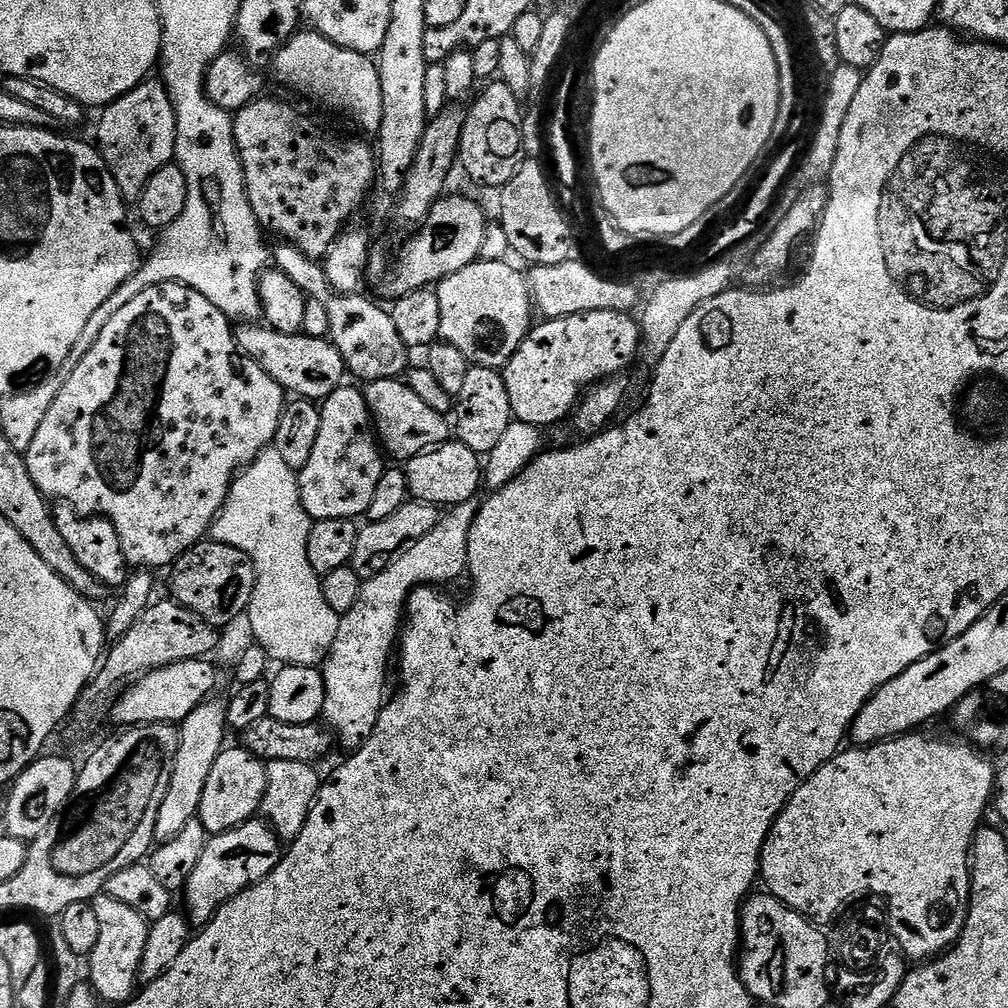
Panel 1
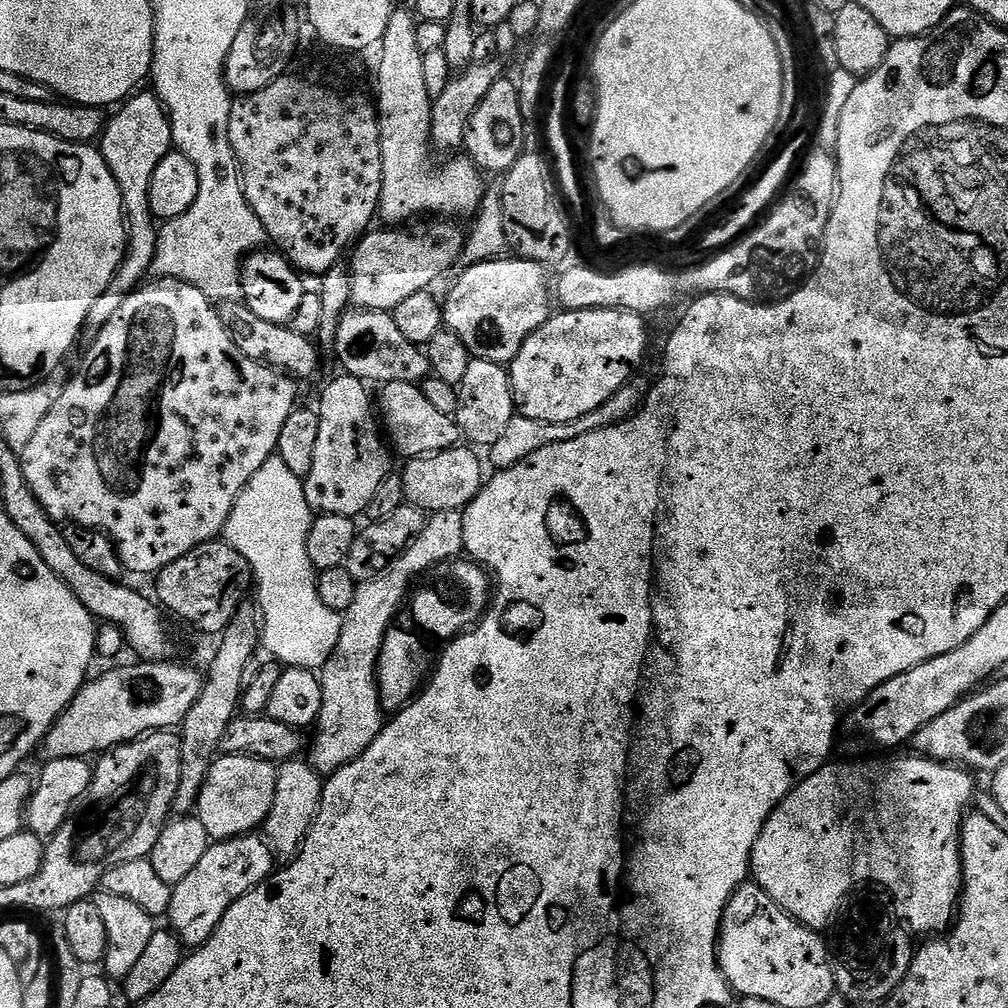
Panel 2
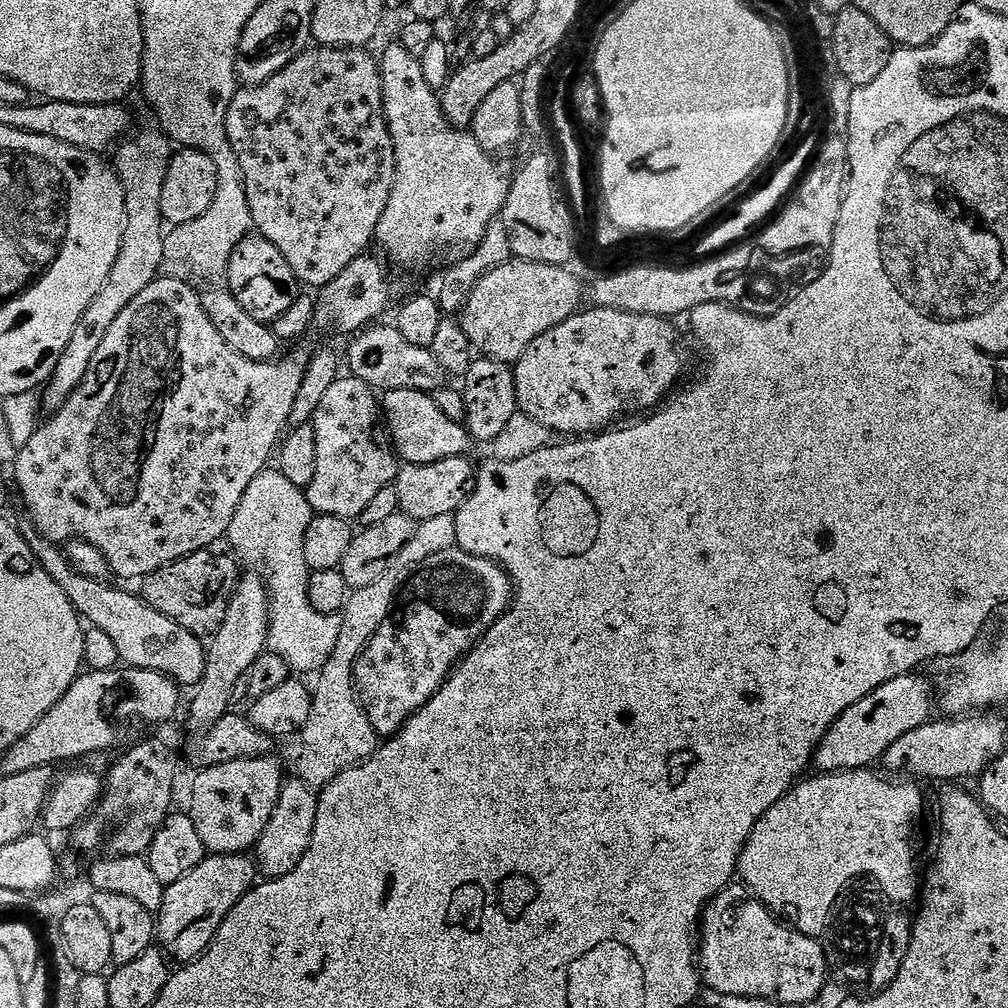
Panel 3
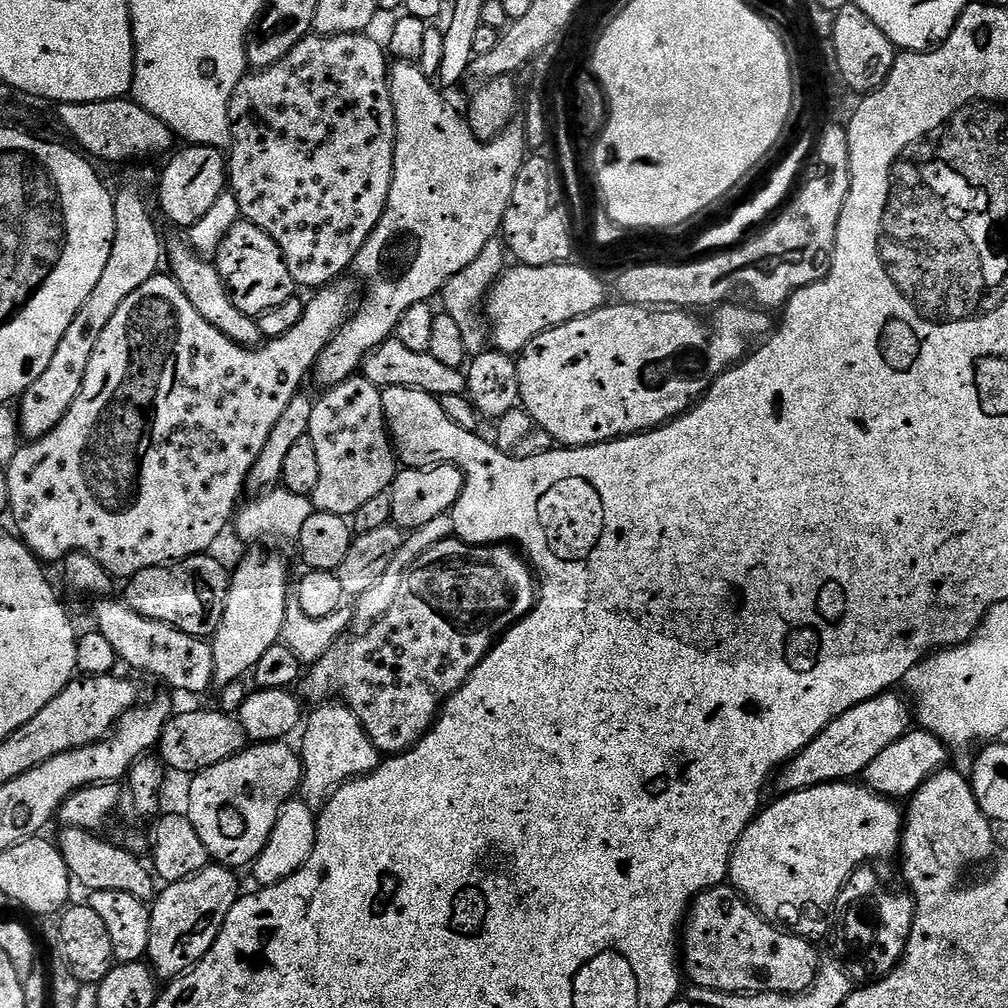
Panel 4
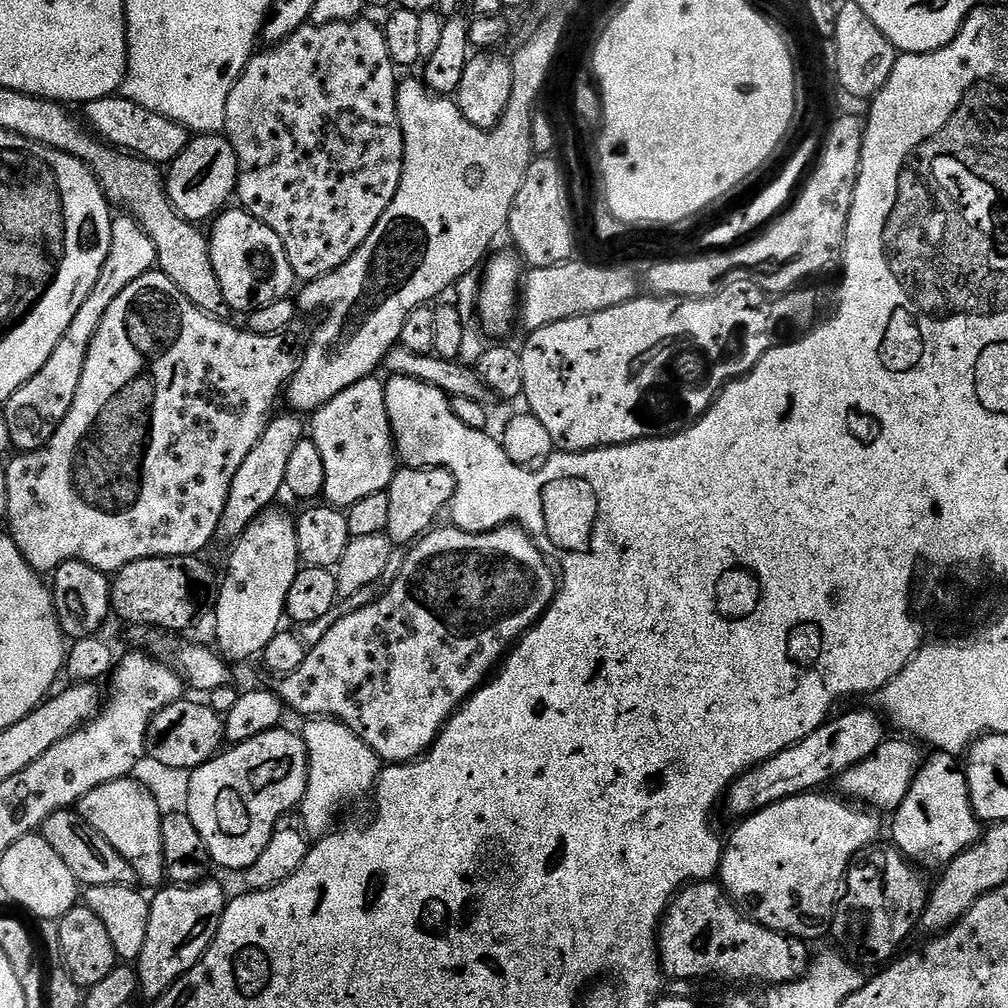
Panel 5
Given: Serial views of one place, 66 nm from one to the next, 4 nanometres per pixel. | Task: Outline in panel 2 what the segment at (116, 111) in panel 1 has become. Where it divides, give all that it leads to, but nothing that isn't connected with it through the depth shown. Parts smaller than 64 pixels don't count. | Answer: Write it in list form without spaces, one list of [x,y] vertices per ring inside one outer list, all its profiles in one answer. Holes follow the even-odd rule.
[[[137,91],[128,97],[115,109],[116,117],[105,123],[102,135],[98,140],[100,153],[104,156],[106,166],[110,166],[110,174],[114,174],[114,182],[118,182],[118,190],[122,190],[124,214],[128,225],[128,249],[124,252],[124,261],[114,274],[108,291],[90,306],[90,314],[84,323],[82,333],[85,341],[97,340],[100,331],[118,314],[118,306],[122,306],[125,296],[135,292],[149,279],[156,253],[157,225],[150,210],[150,182],[154,179],[154,172],[158,170],[158,162],[166,158],[166,154],[173,151],[172,131],[168,114],[164,105],[160,103],[151,91]]]

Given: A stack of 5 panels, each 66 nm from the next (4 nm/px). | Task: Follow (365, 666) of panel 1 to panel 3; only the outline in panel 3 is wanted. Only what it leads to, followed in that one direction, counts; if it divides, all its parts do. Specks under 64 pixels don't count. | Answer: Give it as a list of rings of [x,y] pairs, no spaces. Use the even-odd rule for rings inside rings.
[[[443,516],[421,520],[416,525],[414,538],[398,550],[398,554],[388,564],[388,568],[370,586],[355,589],[344,603],[344,610],[338,630],[338,642],[334,642],[334,650],[315,677],[316,688],[311,689],[312,705],[310,718],[306,718],[306,726],[298,733],[300,740],[300,772],[299,779],[308,783],[313,790],[323,790],[338,774],[350,770],[355,764],[370,759],[378,747],[378,737],[374,726],[370,726],[370,718],[365,714],[356,691],[356,660],[366,650],[370,638],[386,622],[394,611],[394,601],[398,596],[400,575],[411,573],[413,569],[434,554],[447,548],[457,547],[456,516]]]

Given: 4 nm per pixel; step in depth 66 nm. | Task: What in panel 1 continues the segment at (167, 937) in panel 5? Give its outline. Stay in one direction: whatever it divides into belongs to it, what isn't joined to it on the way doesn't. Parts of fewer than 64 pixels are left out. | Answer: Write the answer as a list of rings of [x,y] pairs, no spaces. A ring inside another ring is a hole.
[[[253,818],[239,824],[237,828],[209,835],[208,845],[202,850],[202,858],[198,858],[194,874],[190,874],[188,883],[182,889],[183,907],[189,921],[196,926],[208,924],[223,904],[227,904],[247,888],[253,888],[255,884],[262,882],[262,878],[271,874],[280,864],[281,855],[280,837],[271,824],[260,818]]]

